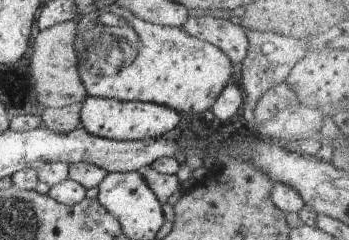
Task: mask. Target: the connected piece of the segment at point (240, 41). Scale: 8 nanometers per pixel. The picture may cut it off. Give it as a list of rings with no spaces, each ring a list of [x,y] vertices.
[[[211,16],[189,18],[181,29],[194,38],[220,47],[231,63],[242,62],[250,46],[248,36],[241,28],[241,22],[234,20],[221,20]]]

